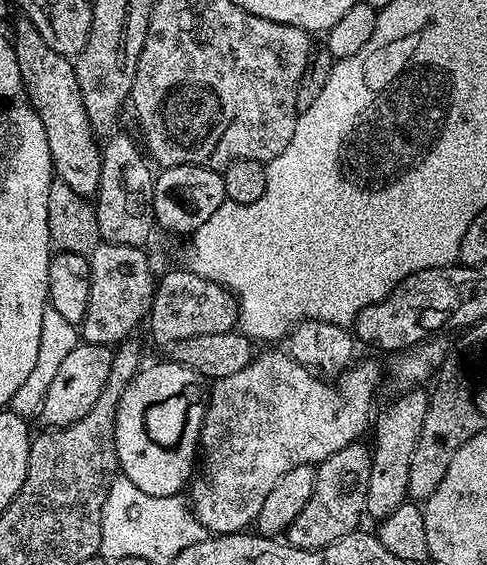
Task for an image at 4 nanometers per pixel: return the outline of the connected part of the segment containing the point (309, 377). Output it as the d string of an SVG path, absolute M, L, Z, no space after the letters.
M286 351L279 352L263 352L256 355L250 362L249 366L245 366L243 370L237 370L235 374L229 374L227 378L221 378L214 381L210 385L209 395L206 397L205 403L207 409L203 415L203 425L199 431L199 447L201 449L201 459L197 464L197 471L194 473L193 479L189 484L189 507L195 513L195 517L203 524L204 529L211 534L226 534L228 532L242 532L250 529L252 525L258 521L261 514L261 506L265 503L265 498L269 495L269 490L273 490L273 486L277 486L278 480L284 474L289 474L289 470L293 470L293 466L305 466L306 464L314 464L316 466L328 460L333 454L337 454L337 450L341 450L346 444L356 443L360 439L359 436L363 431L368 431L369 425L373 420L373 408L371 412L371 403L375 400L375 391L379 388L379 368L371 360L363 360L352 363L346 372L338 377L339 392L335 388L330 388L326 384L322 375L316 374L303 364L298 362Z

